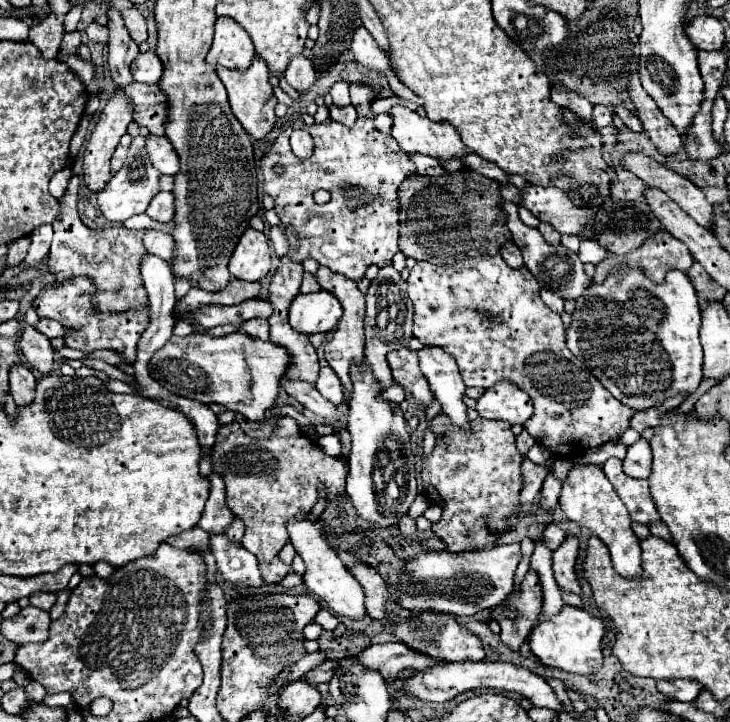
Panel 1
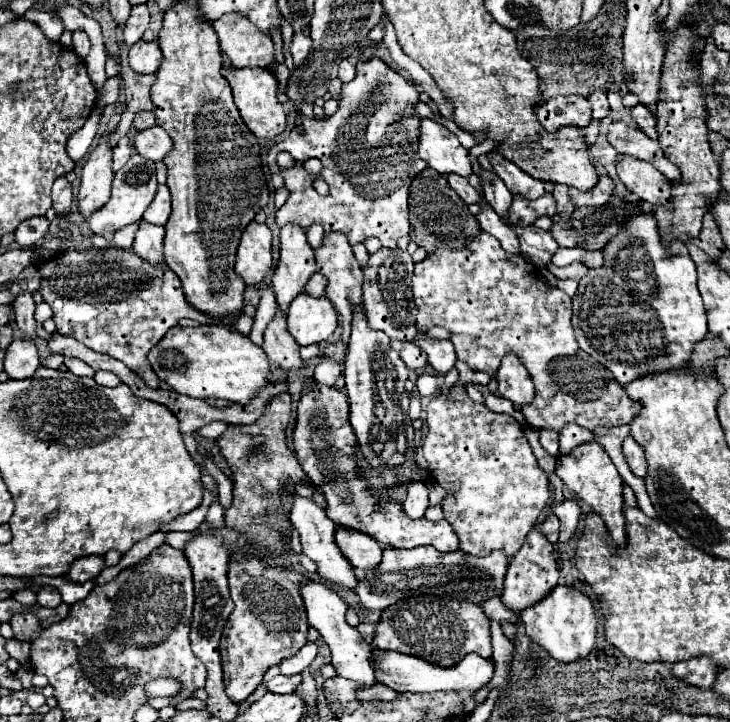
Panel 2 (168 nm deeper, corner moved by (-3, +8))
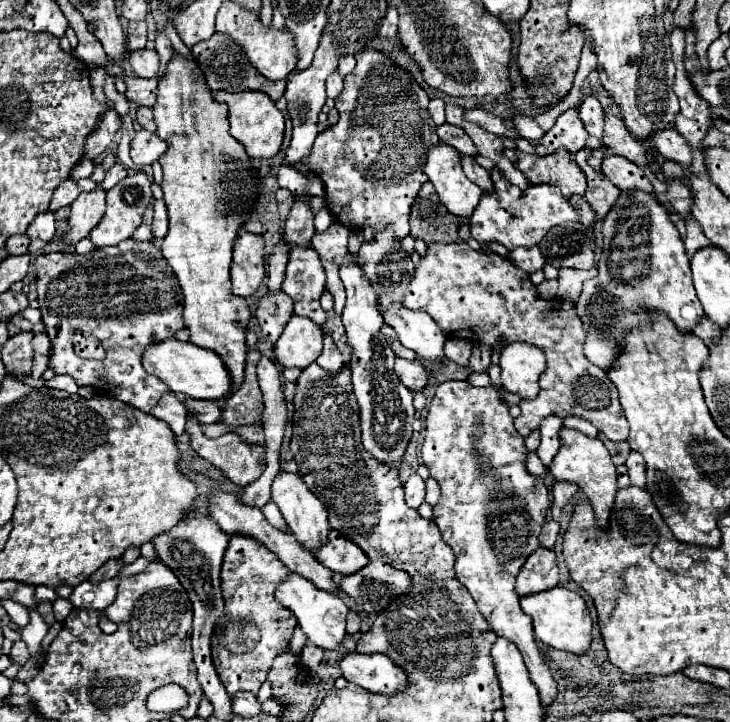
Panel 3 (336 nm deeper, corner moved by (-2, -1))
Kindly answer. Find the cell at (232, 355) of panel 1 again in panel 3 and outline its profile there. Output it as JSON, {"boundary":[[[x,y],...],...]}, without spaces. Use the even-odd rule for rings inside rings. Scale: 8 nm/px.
{"boundary":[[[165,339],[161,343],[149,345],[143,357],[143,367],[147,373],[159,377],[173,393],[183,393],[193,399],[225,401],[233,389],[231,373],[215,351],[197,347],[193,343],[181,343],[177,339]]]}

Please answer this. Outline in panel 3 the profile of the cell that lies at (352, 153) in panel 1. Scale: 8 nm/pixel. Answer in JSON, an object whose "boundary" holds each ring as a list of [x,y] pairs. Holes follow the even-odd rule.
{"boundary":[[[363,49],[355,55],[357,67],[345,79],[341,95],[335,99],[335,109],[339,111],[339,121],[317,135],[309,157],[303,159],[305,167],[317,175],[325,185],[325,203],[335,219],[351,231],[371,231],[373,235],[393,229],[395,241],[409,235],[409,211],[417,197],[421,185],[427,181],[423,173],[425,153],[429,145],[439,143],[435,133],[435,123],[427,111],[429,95],[421,85],[391,59],[375,49]]]}

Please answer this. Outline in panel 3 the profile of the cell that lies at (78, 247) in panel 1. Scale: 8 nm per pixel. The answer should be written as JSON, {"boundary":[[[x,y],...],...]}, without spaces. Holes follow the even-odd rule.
{"boundary":[[[81,159],[81,161],[71,169],[71,179],[77,181],[77,179],[83,179],[83,177],[89,177],[91,171],[93,171],[93,161]]]}

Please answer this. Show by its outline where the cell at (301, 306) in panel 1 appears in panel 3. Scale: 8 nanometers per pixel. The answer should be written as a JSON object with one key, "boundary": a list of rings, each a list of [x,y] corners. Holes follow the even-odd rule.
{"boundary":[[[295,315],[283,329],[281,337],[275,343],[275,359],[283,367],[305,369],[313,363],[323,349],[323,327],[311,321],[309,317]]]}

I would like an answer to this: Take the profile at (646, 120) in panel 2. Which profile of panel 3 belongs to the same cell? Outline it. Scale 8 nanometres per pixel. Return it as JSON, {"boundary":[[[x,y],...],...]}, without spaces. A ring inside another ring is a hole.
{"boundary":[[[657,129],[655,133],[651,133],[651,143],[657,149],[657,153],[663,155],[665,159],[673,159],[677,163],[691,161],[689,147],[687,147],[685,139],[681,139],[675,129]]]}

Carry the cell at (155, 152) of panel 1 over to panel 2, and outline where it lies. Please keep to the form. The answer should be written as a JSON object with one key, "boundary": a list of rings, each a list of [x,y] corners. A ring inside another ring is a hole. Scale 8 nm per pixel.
{"boundary":[[[152,126],[152,128],[136,132],[136,136],[132,138],[132,144],[138,154],[154,162],[162,160],[172,150],[172,140],[160,126]]]}

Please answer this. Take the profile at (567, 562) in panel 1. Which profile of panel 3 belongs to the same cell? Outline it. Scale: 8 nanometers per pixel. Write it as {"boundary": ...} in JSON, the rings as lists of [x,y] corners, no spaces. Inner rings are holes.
{"boundary":[[[555,481],[555,485],[553,485],[553,507],[551,507],[553,521],[561,521],[561,515],[567,509],[567,505],[571,503],[571,497],[575,493],[577,493],[577,485],[569,485],[565,481]]]}

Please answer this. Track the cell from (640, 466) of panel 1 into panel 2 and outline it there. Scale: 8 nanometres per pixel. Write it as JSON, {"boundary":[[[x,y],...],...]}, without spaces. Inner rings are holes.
{"boundary":[[[628,436],[624,440],[624,456],[626,456],[626,462],[628,462],[632,474],[638,478],[644,478],[648,472],[648,462],[644,456],[644,448],[638,446],[638,442],[632,436]]]}

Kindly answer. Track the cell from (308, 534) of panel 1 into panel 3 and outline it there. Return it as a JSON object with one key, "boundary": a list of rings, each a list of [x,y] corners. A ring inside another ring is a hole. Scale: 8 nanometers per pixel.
{"boundary":[[[279,471],[275,481],[273,481],[273,487],[271,487],[271,499],[277,503],[279,511],[283,513],[291,533],[295,535],[295,539],[309,551],[309,553],[315,553],[317,549],[321,549],[325,543],[327,543],[327,535],[331,531],[329,527],[329,521],[327,521],[327,509],[325,505],[307,489],[305,481],[299,477],[299,475],[293,475],[293,473],[285,473],[285,471]]]}

